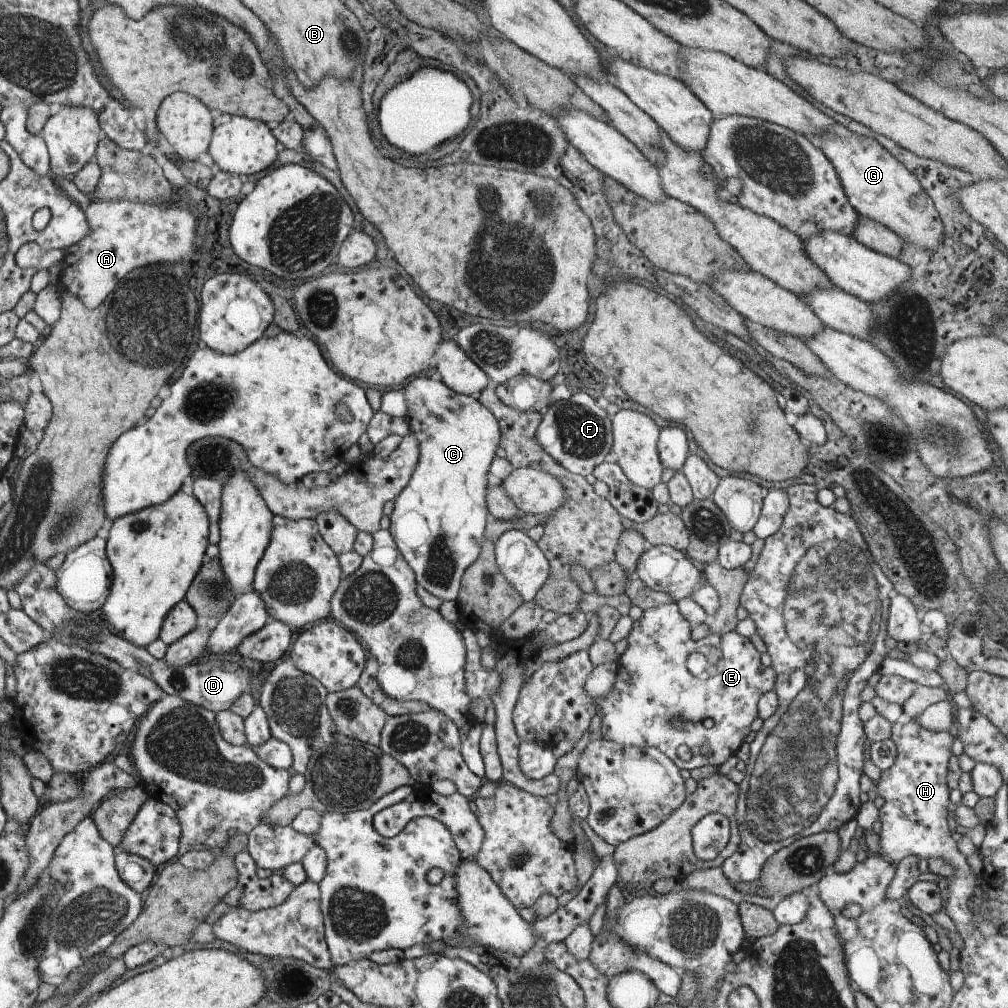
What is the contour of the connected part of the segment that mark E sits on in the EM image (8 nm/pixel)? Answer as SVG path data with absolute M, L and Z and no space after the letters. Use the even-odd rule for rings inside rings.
M668 602L666 604L657 605L642 612L643 616L640 620L633 621L633 627L627 636L627 648L620 656L618 670L616 674L616 682L612 686L612 690L608 692L606 698L594 698L597 703L598 713L602 715L601 737L609 739L610 742L617 742L623 747L642 747L642 748L658 748L664 754L669 755L678 767L687 768L688 770L699 769L702 766L718 766L728 761L730 757L738 754L740 746L746 742L746 736L750 734L759 725L758 713L760 712L760 700L764 693L768 693L775 688L777 682L777 671L772 666L766 666L766 662L762 662L762 653L754 647L754 644L748 637L740 635L736 631L730 631L726 634L712 634L694 641L691 638L692 623L681 613L677 602ZM676 718L682 720L682 730L676 728Z

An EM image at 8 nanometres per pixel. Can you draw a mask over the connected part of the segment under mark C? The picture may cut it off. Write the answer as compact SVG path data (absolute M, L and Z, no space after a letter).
M413 377L401 390L408 404L410 430L421 443L421 456L417 470L404 492L396 497L394 509L389 516L390 534L396 540L398 550L413 567L417 584L440 600L457 600L460 578L466 569L481 556L480 546L484 540L484 528L488 520L486 510L486 474L493 464L500 440L500 420L475 396L466 396L446 386L442 381L428 377Z

